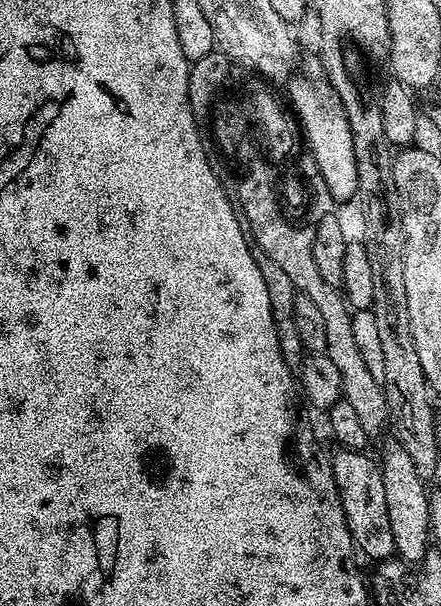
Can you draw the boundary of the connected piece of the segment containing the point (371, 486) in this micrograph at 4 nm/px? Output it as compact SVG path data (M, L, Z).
M336 450L335 456L330 456L329 462L333 481L339 490L339 500L343 506L343 512L347 518L347 528L351 534L351 540L355 542L355 550L360 556L368 555L371 559L387 559L395 555L395 542L393 541L393 529L389 526L389 509L385 505L385 481L378 462L375 463L363 451Z

